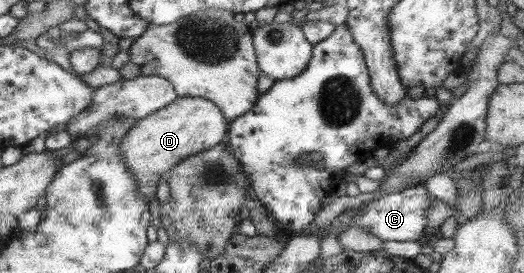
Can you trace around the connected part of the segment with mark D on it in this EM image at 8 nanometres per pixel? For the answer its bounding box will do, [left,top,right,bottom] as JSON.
[119,97,228,204]

